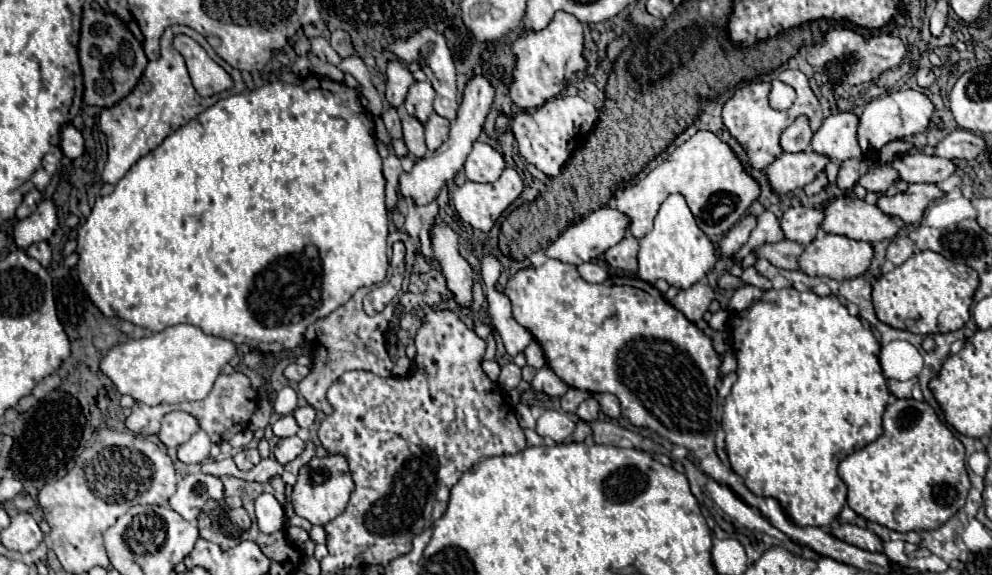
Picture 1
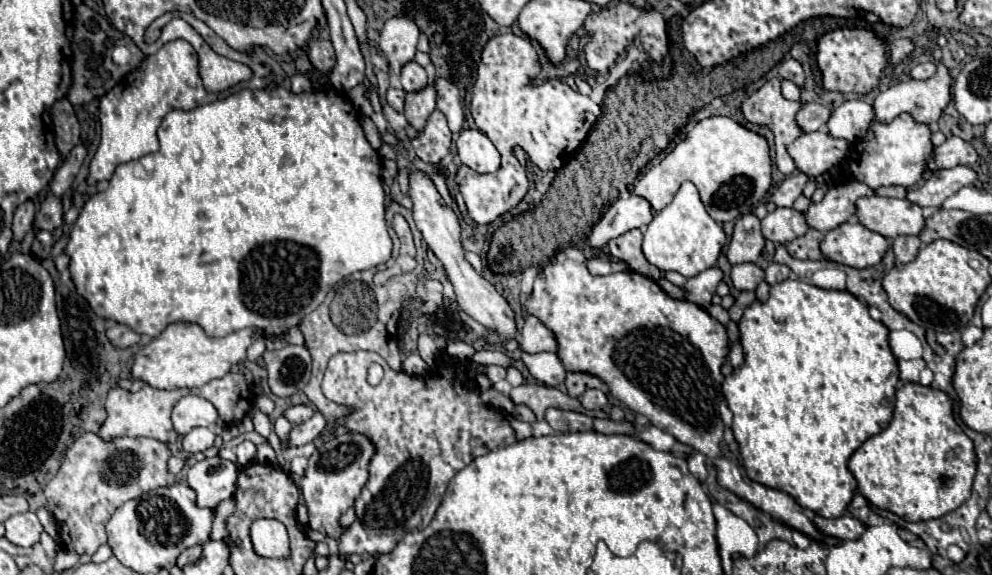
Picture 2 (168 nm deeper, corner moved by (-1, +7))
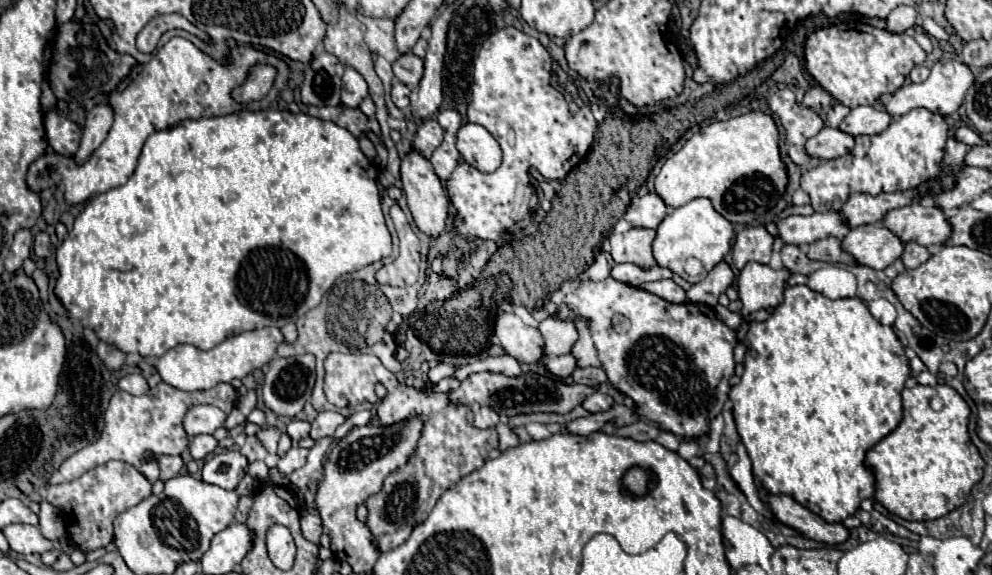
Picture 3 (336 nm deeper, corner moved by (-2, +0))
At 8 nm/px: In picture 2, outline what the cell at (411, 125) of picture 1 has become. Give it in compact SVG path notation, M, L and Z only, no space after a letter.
M429 82L425 88L417 90L417 92L409 92L405 98L405 116L409 120L409 124L415 130L423 130L425 122L429 118L429 114L435 110L435 86L433 82Z

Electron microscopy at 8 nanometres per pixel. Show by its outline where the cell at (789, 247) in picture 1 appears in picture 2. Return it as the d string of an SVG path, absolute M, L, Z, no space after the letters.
M811 228L805 236L795 238L793 242L789 242L785 246L787 246L789 254L793 254L793 258L799 258L799 260L823 260L823 252L819 248L823 238L825 238L823 232Z

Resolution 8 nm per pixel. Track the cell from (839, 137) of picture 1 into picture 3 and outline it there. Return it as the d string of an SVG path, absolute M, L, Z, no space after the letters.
M854 107L844 121L840 123L840 131L858 137L858 135L876 135L882 133L892 117L884 111L876 111L874 107Z

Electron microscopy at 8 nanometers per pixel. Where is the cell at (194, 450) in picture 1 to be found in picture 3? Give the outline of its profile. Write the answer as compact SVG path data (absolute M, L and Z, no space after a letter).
M196 435L192 441L190 441L190 455L198 461L198 459L204 459L208 453L214 453L214 449L218 447L218 441L212 437L212 435Z

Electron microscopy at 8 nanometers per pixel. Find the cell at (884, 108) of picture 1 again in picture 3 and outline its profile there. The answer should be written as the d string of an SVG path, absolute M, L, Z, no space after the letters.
M940 59L934 63L932 73L924 83L920 83L920 85L908 83L908 85L900 87L886 103L886 113L890 113L890 117L902 117L912 109L922 107L922 109L930 109L932 113L938 113L938 115L950 115L950 113L958 111L958 107L962 105L964 95L966 95L968 87L972 85L972 81L974 81L974 75L964 63L960 63L956 59Z

